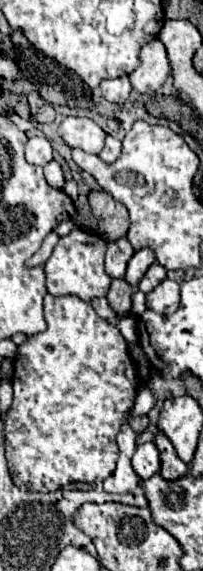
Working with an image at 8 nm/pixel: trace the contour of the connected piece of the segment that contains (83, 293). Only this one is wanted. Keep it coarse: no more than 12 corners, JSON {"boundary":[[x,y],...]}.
{"boundary":[[75,228],[45,262],[47,290],[107,296],[107,242]]}

